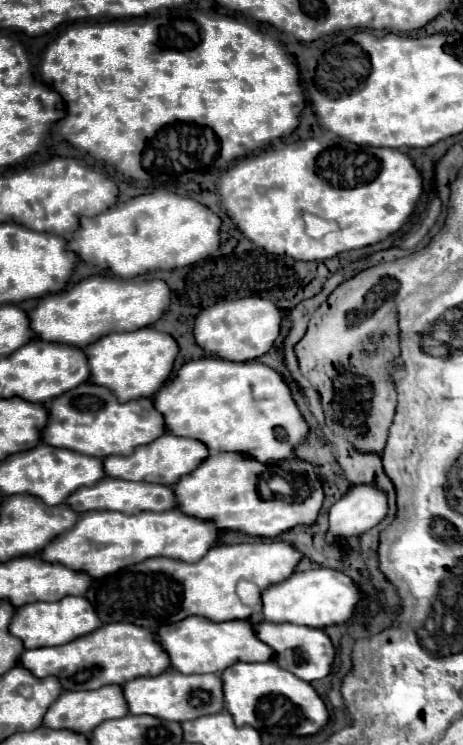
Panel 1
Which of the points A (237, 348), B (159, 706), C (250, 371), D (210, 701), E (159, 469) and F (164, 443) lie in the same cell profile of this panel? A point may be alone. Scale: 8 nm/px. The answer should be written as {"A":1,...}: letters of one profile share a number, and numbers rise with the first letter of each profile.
{"A":1,"B":2,"C":3,"D":2,"E":4,"F":4}

